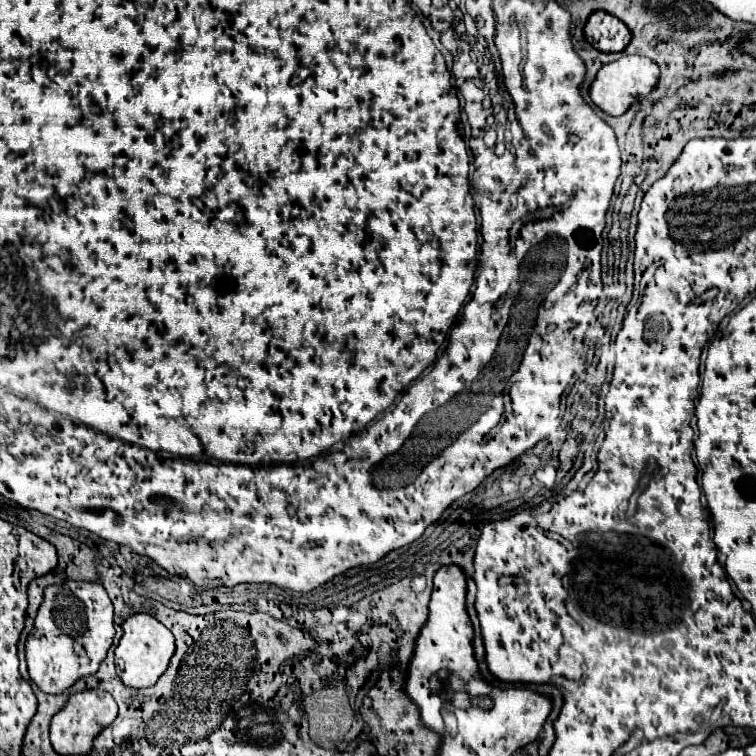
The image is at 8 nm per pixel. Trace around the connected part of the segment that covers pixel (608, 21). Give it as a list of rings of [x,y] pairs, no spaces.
[[[595,11],[587,19],[583,31],[585,39],[601,53],[623,51],[631,41],[627,25],[623,25],[623,21],[619,21],[615,15],[605,11]]]

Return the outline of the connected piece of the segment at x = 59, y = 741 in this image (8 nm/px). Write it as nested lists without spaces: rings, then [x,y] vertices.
[[[83,689],[79,693],[71,693],[67,703],[51,719],[49,725],[51,743],[59,755],[87,755],[91,751],[95,735],[107,725],[111,725],[115,717],[117,717],[115,699],[105,689]]]

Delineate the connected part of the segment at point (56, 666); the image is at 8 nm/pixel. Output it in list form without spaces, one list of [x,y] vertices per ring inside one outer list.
[[[63,581],[43,591],[43,603],[35,617],[35,629],[25,641],[27,671],[45,693],[61,693],[79,677],[93,675],[113,641],[113,605],[101,583]]]

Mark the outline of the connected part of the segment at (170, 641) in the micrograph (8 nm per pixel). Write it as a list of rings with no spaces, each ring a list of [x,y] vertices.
[[[141,611],[127,617],[127,621],[123,623],[123,637],[115,647],[115,667],[125,685],[151,687],[167,669],[173,653],[175,653],[173,633],[163,623],[159,623],[153,615]]]

